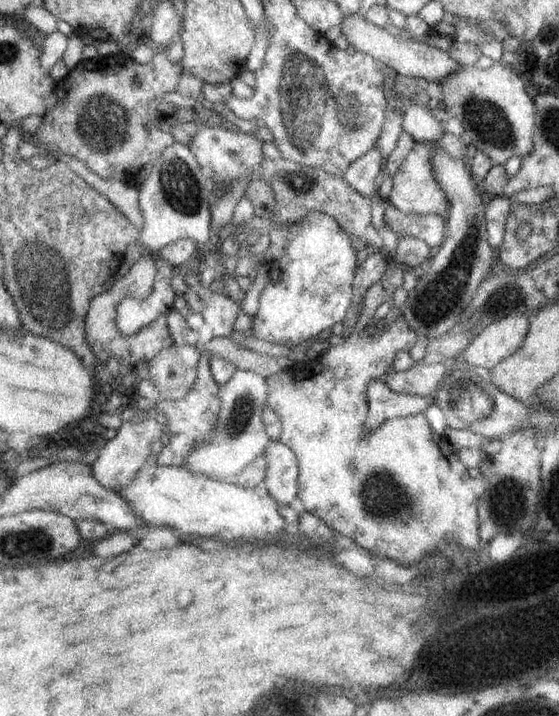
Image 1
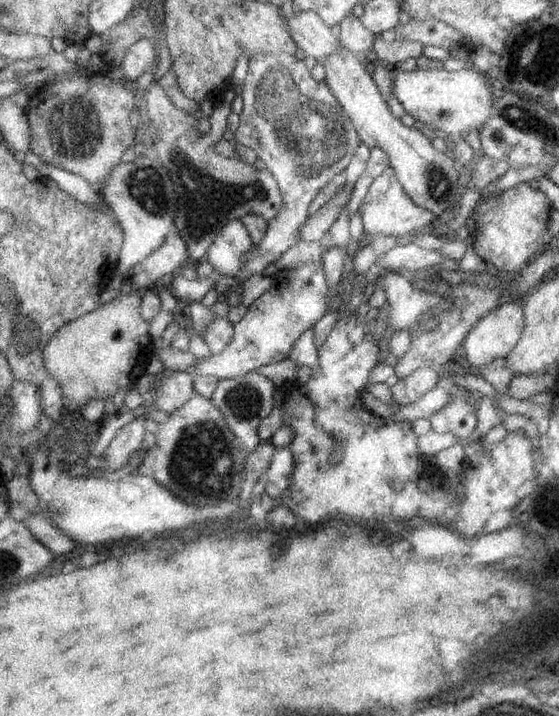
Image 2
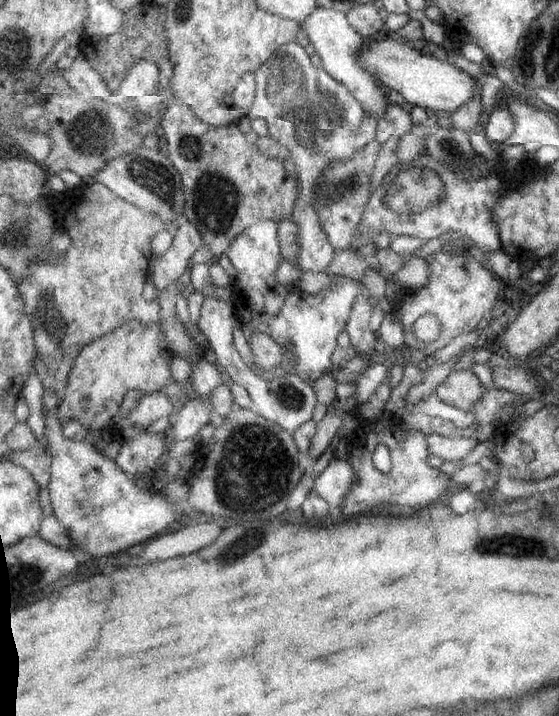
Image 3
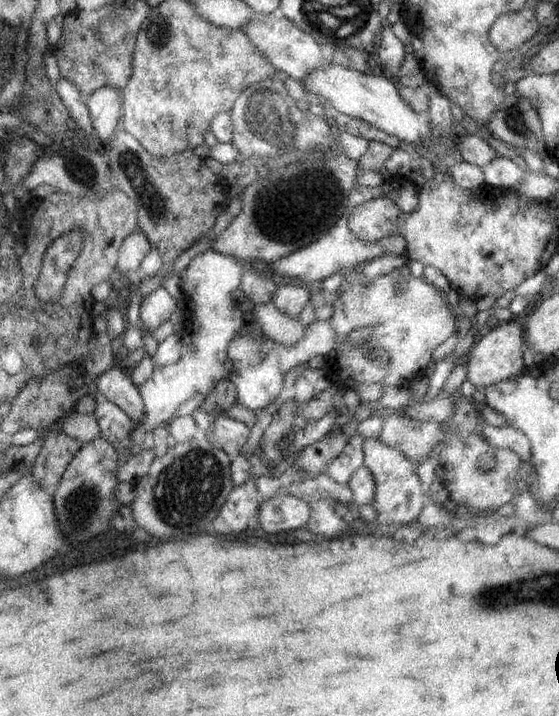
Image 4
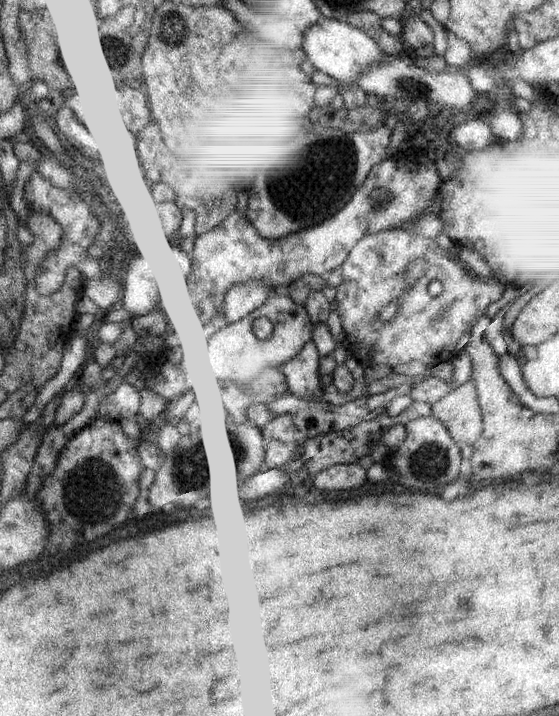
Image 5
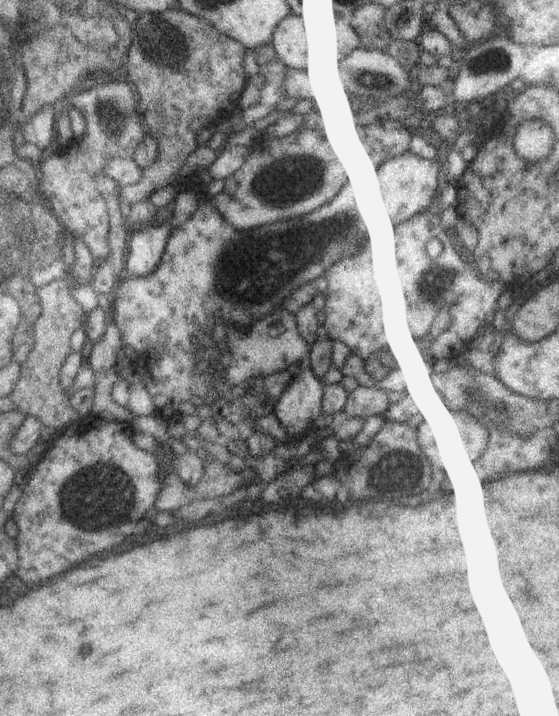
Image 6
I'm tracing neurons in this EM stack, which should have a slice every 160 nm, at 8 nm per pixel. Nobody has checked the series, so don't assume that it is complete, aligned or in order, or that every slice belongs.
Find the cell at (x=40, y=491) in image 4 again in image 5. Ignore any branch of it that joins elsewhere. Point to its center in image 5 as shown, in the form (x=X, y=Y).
(x=22, y=531)

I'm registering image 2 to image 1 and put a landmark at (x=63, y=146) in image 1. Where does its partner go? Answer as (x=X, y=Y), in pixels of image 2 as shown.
(x=38, y=163)

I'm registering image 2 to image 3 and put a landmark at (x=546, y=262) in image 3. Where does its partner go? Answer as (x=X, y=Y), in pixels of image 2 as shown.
(x=515, y=263)

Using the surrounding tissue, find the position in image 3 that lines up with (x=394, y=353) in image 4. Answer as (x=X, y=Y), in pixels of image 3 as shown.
(x=448, y=320)

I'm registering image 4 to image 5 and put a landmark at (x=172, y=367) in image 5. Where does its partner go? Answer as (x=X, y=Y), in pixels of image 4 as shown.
(x=163, y=387)

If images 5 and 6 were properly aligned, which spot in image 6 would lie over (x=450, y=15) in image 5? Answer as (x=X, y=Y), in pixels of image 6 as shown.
(x=458, y=12)

